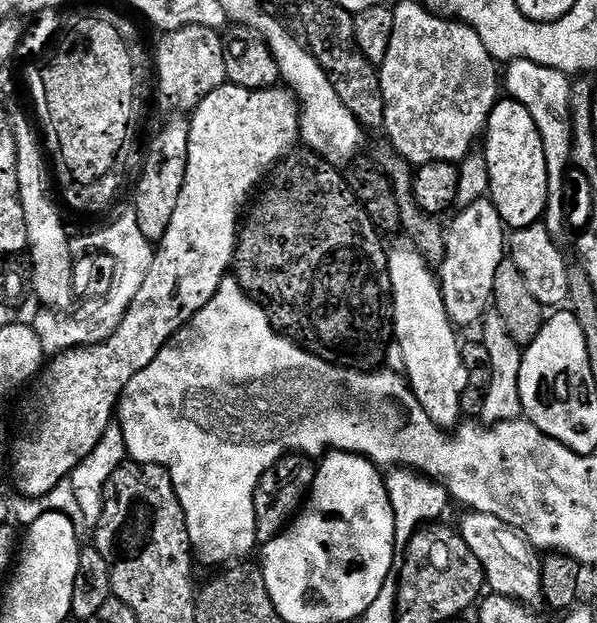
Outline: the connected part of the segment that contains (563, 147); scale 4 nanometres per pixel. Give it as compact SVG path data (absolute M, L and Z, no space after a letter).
M516 59L508 64L503 71L503 87L507 90L508 98L519 101L535 117L535 125L539 129L539 137L543 137L543 153L547 153L547 181L549 196L547 209L543 220L551 237L558 241L564 240L565 235L565 174L571 171L573 162L573 131L571 119L571 95L569 88L570 76L564 75L543 65L535 65L535 61Z

